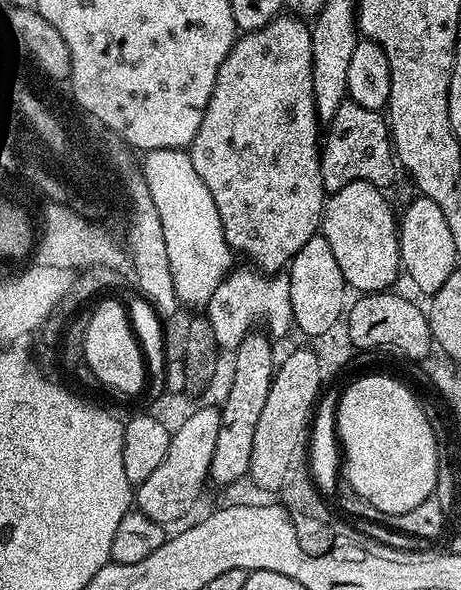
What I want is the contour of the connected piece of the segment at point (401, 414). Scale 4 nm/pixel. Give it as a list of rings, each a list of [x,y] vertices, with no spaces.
[[[370,374],[367,378],[358,378],[346,391],[341,391],[338,399],[338,441],[342,444],[342,457],[344,459],[344,478],[350,484],[363,500],[368,504],[387,514],[398,514],[412,512],[416,504],[422,504],[428,496],[432,496],[437,484],[437,466],[440,445],[437,442],[437,436],[434,435],[433,428],[429,424],[428,416],[423,410],[423,403],[414,399],[414,394],[402,382],[397,382],[394,378],[389,378],[386,374]]]

